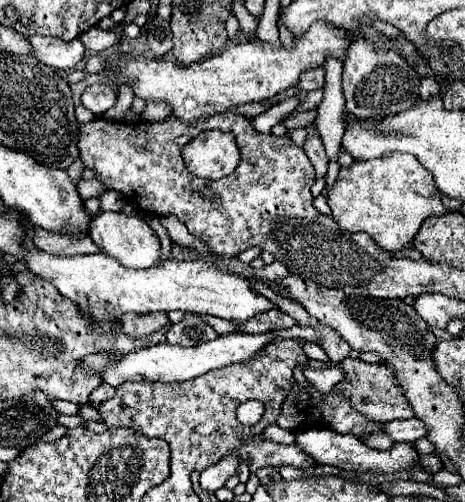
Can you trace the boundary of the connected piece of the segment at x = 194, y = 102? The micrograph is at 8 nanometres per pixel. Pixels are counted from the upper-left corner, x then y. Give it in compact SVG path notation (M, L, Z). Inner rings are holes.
M314 22L308 32L294 38L294 46L286 50L282 44L274 46L270 42L262 42L260 38L228 44L224 52L196 62L188 68L180 64L172 64L168 60L148 60L144 56L130 58L128 64L120 64L120 74L112 76L116 84L134 80L132 92L142 96L144 100L166 100L172 106L172 114L180 116L180 120L198 120L200 116L222 114L228 112L236 104L248 104L254 100L268 100L276 94L288 90L298 84L298 78L306 70L314 70L322 66L328 58L344 60L350 44L354 42L354 34L348 34L342 28L332 28L330 22Z

